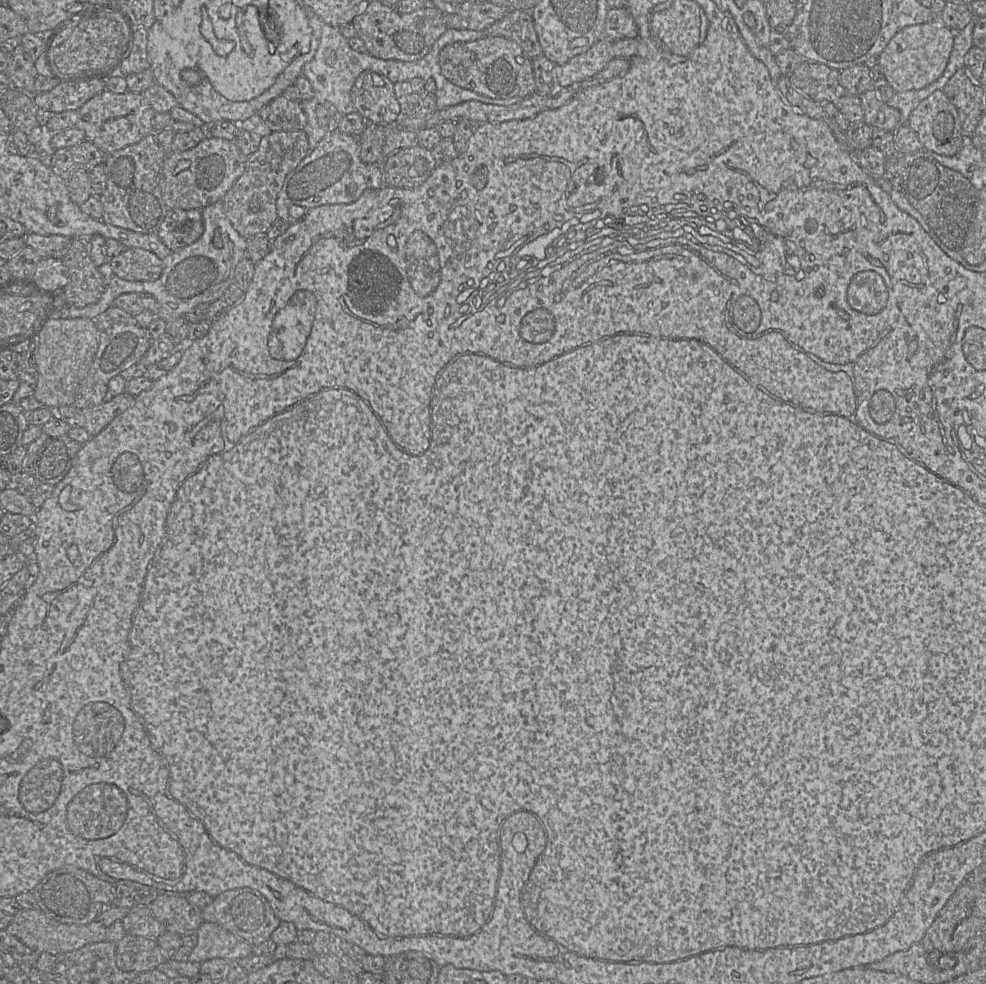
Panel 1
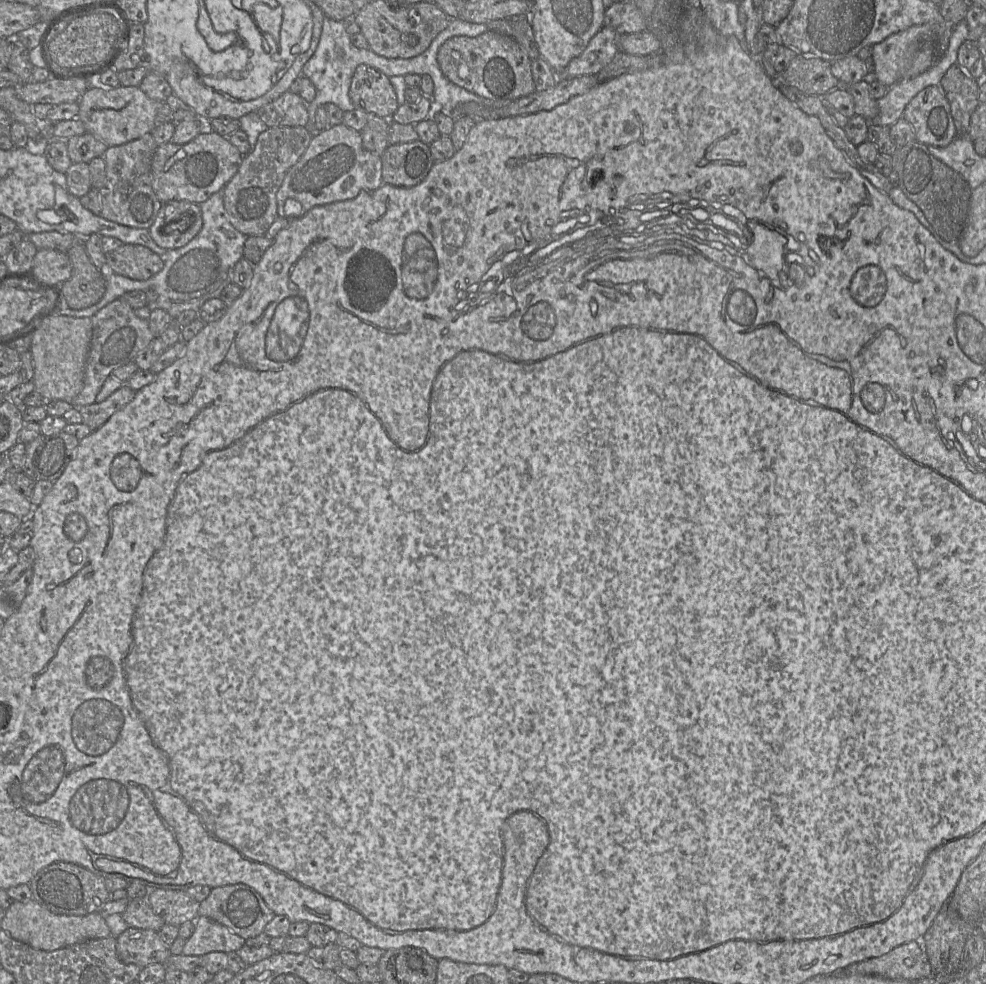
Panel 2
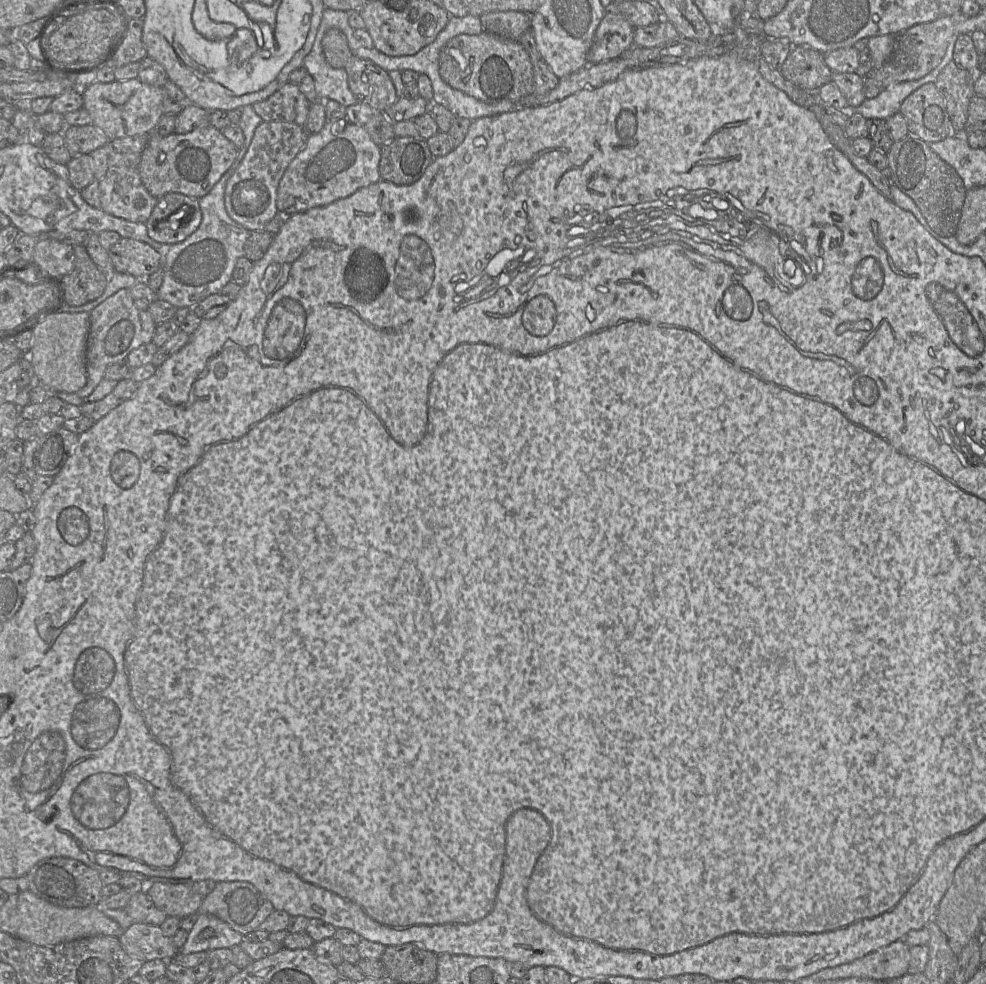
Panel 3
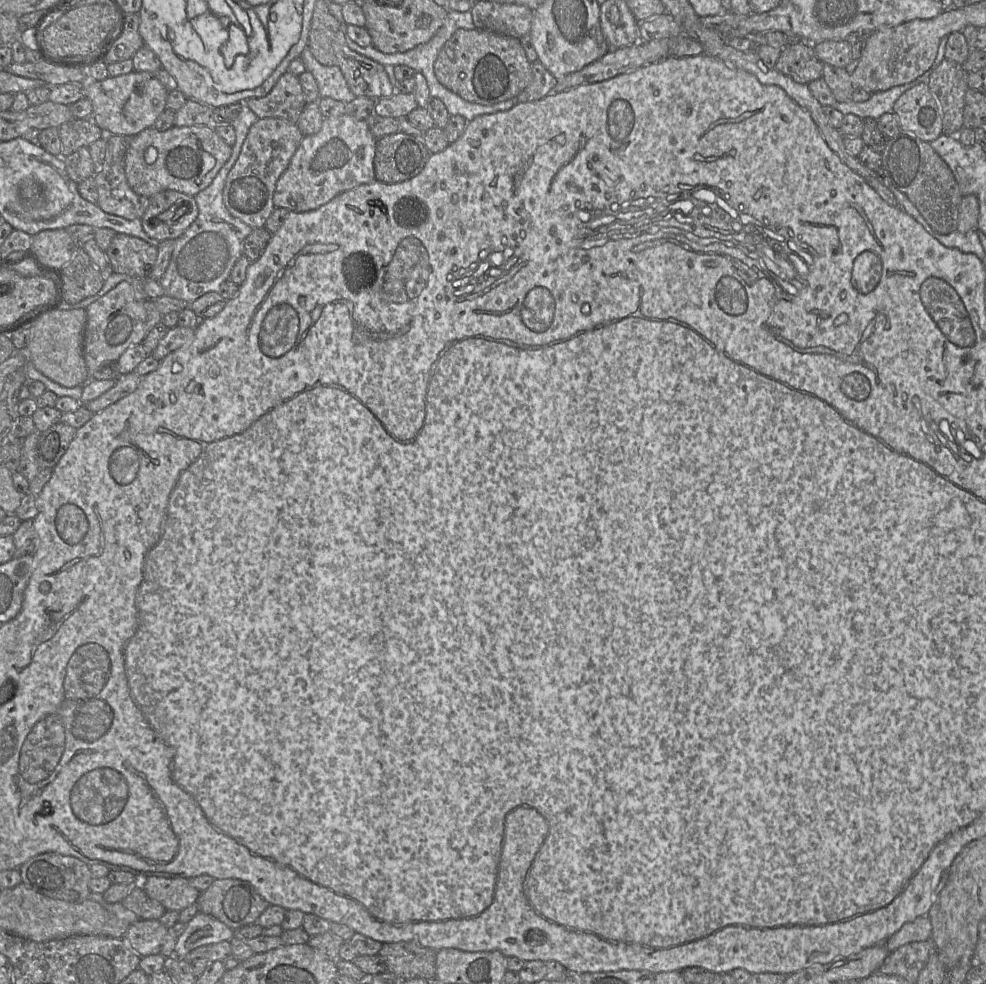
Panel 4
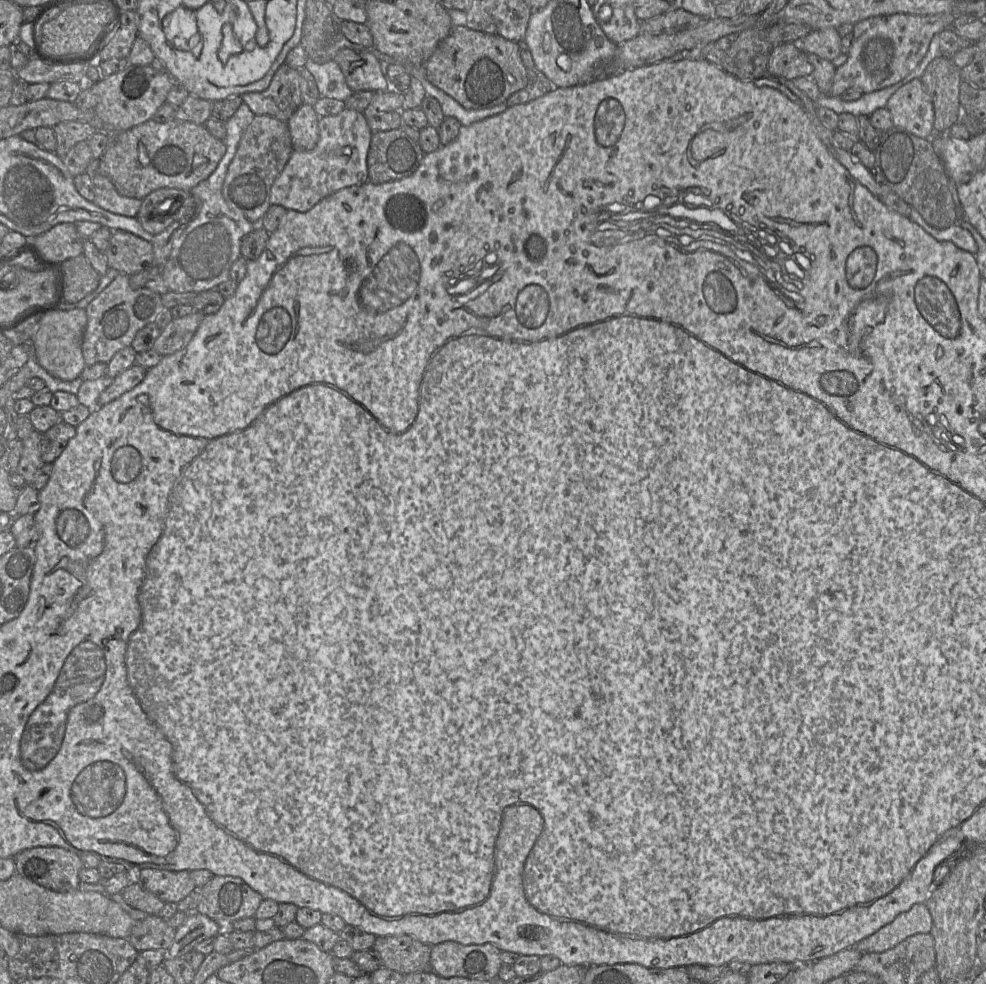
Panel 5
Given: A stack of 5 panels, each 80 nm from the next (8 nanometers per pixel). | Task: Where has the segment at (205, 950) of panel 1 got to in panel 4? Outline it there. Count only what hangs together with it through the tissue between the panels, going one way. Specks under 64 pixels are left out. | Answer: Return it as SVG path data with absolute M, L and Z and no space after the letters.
M198 912L188 922L182 935L177 939L175 956L184 958L189 952L200 946L228 941L235 936L235 931L216 918Z

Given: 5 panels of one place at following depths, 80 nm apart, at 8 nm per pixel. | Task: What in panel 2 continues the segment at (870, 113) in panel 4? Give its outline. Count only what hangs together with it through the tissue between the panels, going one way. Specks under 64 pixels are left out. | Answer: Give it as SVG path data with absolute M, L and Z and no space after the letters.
M965 20L955 25L943 56L926 72L915 78L903 79L889 87L887 94L877 100L879 114L870 124L892 126L903 118L905 107L921 90L939 85L946 71L957 63L959 47L968 39L968 34L968 25Z

